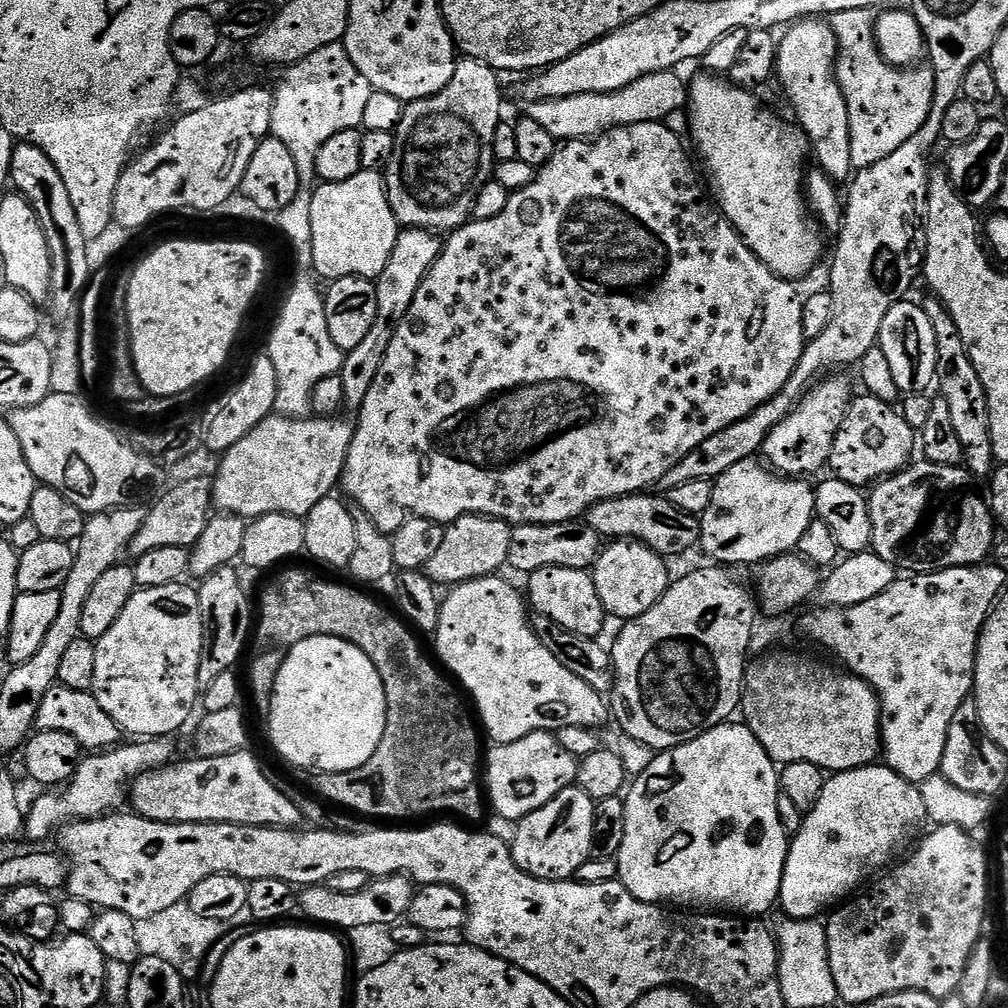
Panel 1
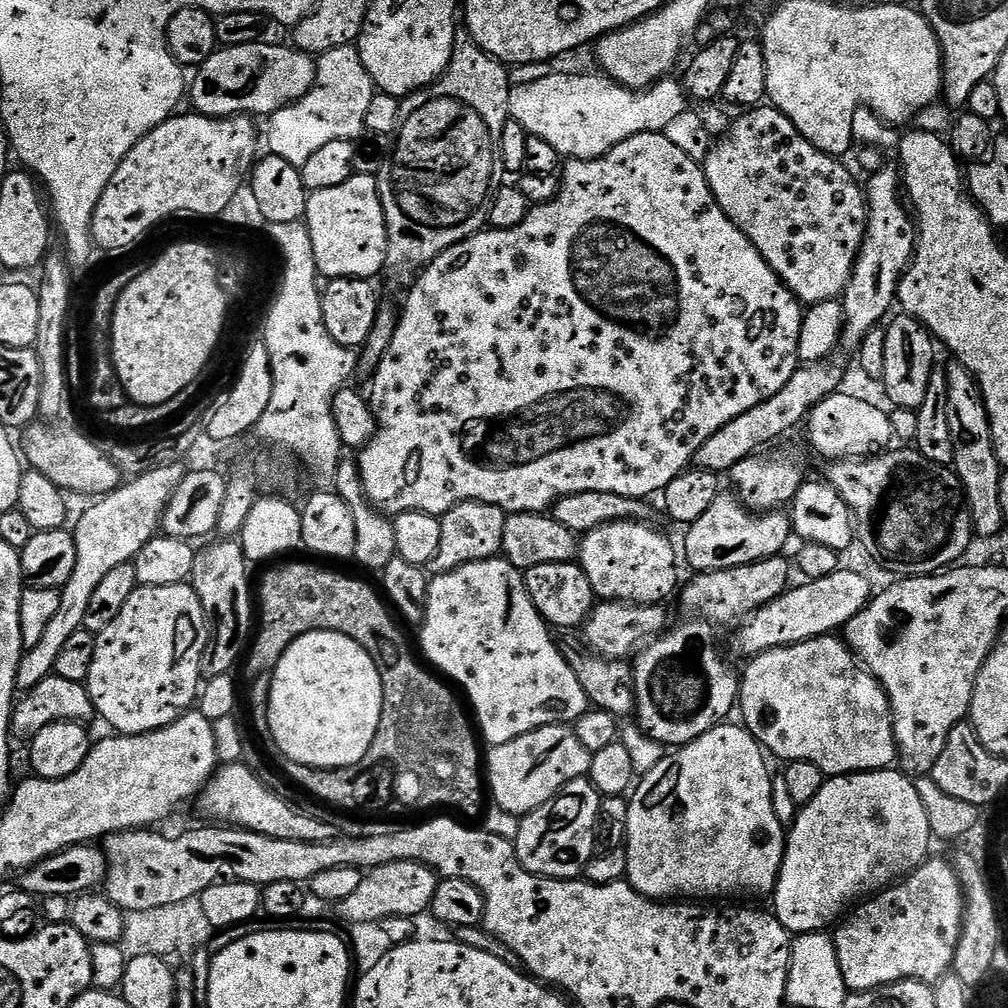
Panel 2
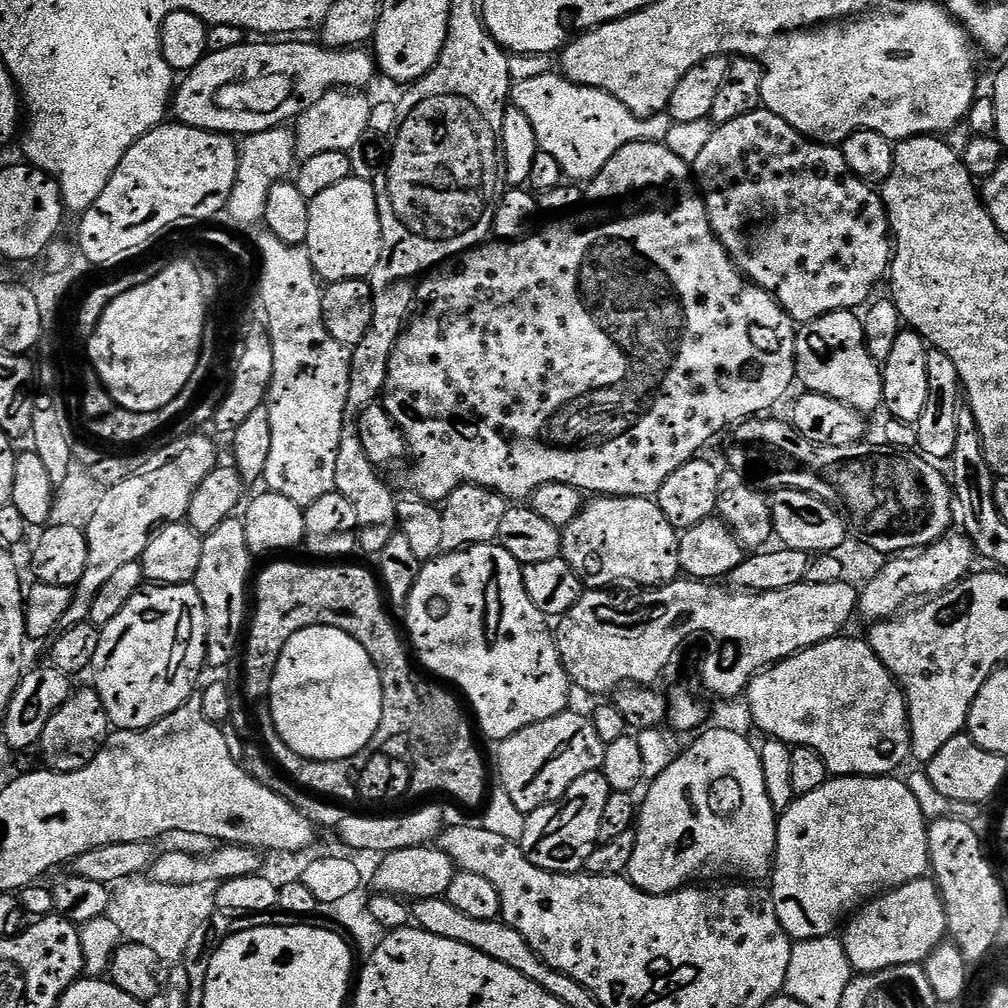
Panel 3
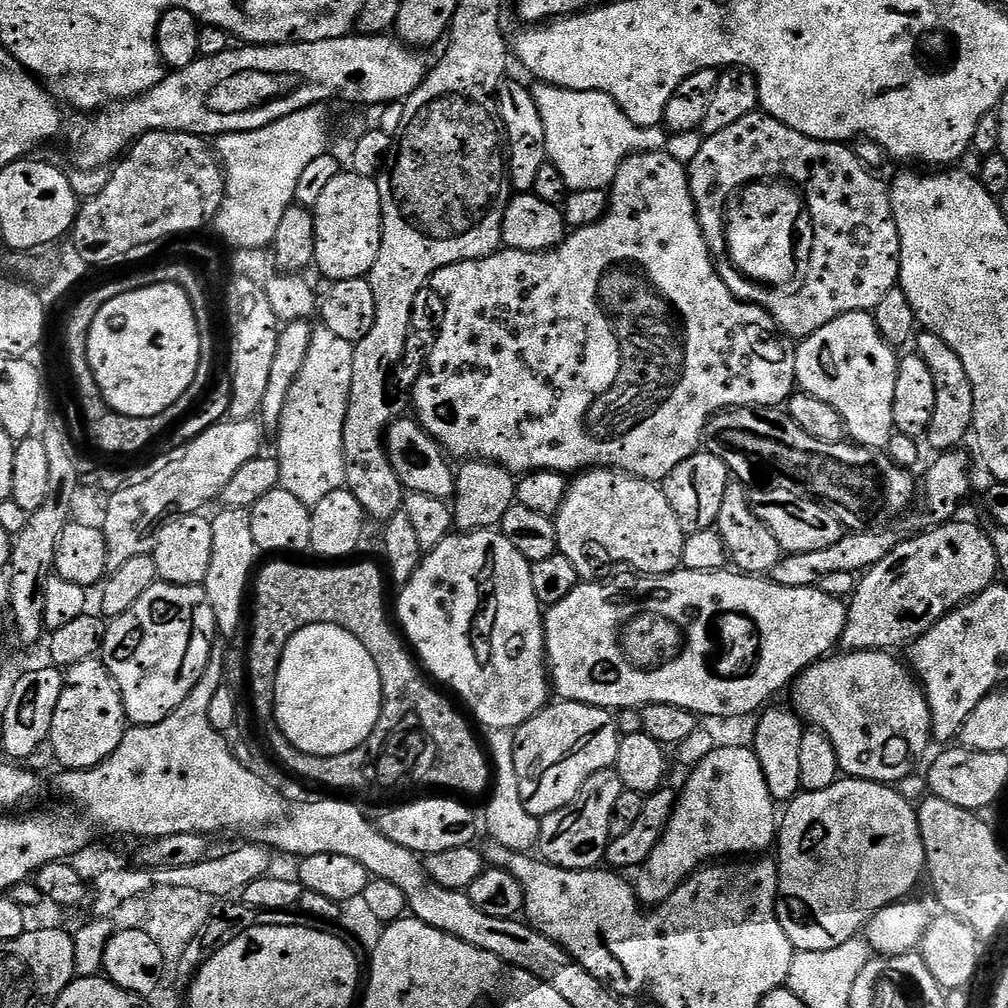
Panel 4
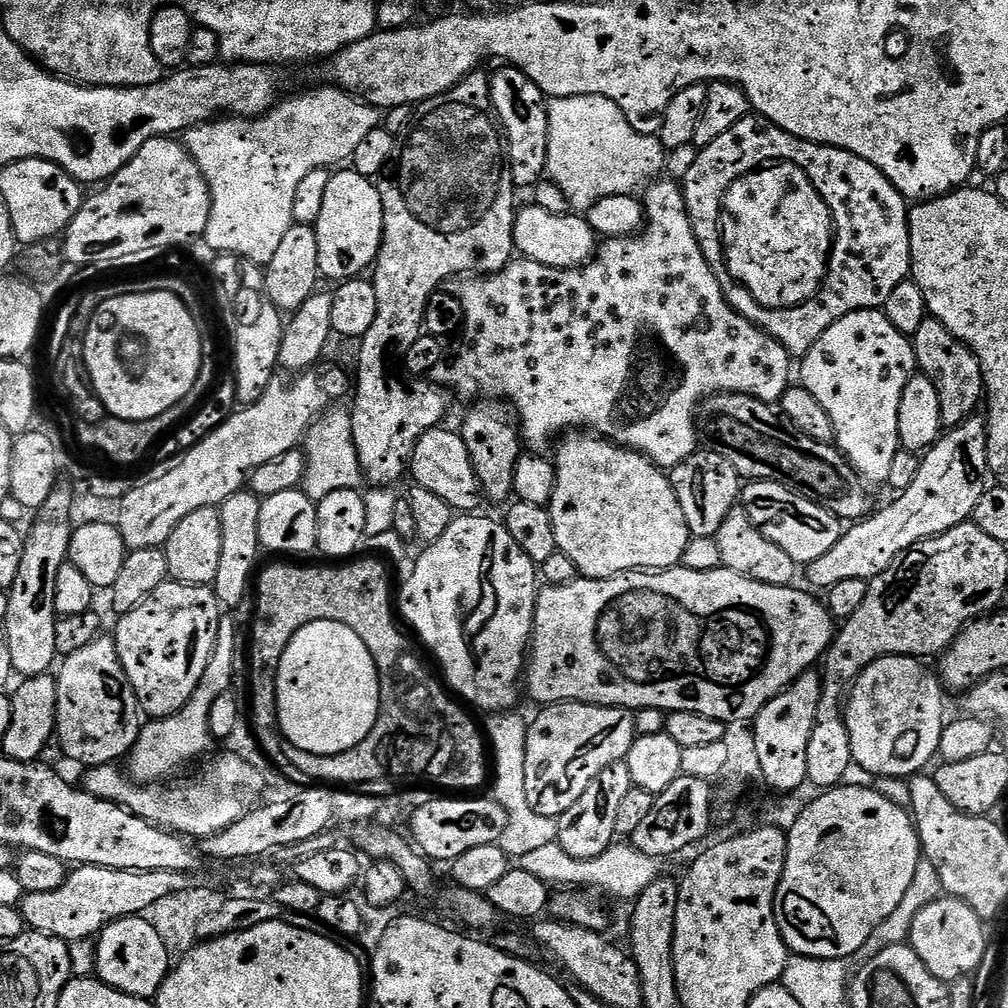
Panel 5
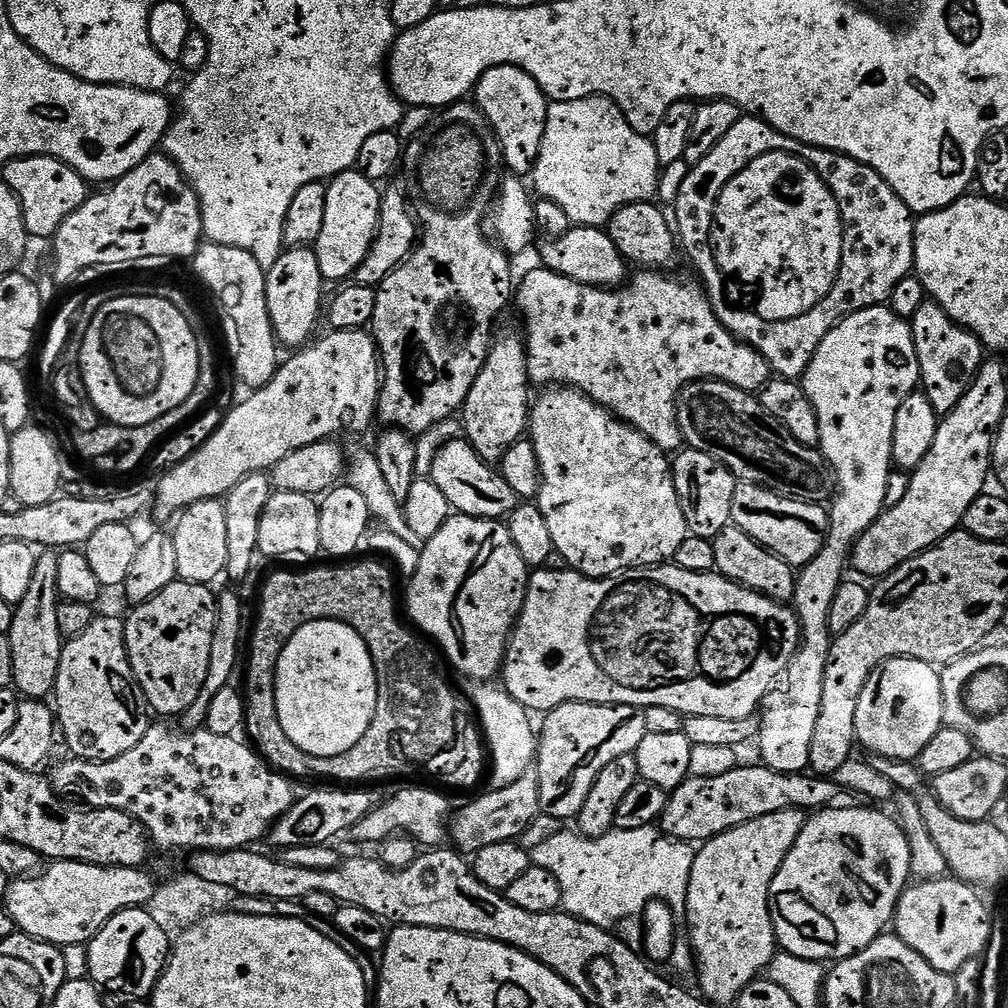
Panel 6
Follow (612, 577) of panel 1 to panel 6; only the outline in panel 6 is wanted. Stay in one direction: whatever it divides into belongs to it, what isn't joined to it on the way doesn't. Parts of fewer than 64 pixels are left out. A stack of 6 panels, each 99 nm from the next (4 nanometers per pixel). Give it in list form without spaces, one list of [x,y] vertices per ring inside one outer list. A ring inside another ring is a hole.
[[[567,386],[559,390],[548,390],[540,401],[533,403],[530,408],[530,439],[534,450],[538,454],[540,463],[540,494],[538,503],[546,523],[550,529],[550,538],[554,538],[554,546],[559,554],[566,558],[569,569],[580,572],[584,576],[590,576],[593,580],[602,580],[610,576],[619,576],[621,572],[633,568],[651,568],[669,563],[678,554],[678,546],[686,542],[690,535],[686,514],[682,510],[682,502],[678,498],[678,490],[674,486],[672,477],[672,465],[664,449],[646,438],[644,433],[633,428],[631,424],[625,424],[620,417],[607,408],[603,408],[598,402],[594,402],[585,392],[577,392],[575,388]]]

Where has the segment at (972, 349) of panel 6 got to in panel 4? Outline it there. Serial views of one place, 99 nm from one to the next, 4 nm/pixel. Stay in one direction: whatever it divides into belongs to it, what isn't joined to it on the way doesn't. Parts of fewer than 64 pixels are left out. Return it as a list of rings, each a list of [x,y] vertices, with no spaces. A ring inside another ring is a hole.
[[[921,331],[915,337],[915,355],[930,366],[930,375],[934,377],[934,415],[926,433],[926,441],[933,448],[933,453],[950,452],[961,447],[964,439],[969,439],[974,422],[974,386],[970,386],[970,377],[962,366],[962,358],[938,338],[938,334]]]

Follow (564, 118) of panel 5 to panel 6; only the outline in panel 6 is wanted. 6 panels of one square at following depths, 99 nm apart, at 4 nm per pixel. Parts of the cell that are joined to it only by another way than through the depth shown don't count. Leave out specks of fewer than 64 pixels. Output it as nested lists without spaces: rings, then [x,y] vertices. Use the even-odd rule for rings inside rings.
[[[592,96],[589,100],[571,100],[570,102],[558,100],[549,103],[548,117],[546,118],[546,134],[542,138],[542,150],[538,154],[536,169],[532,172],[530,180],[531,183],[536,183],[536,188],[540,191],[539,195],[543,199],[550,202],[558,202],[558,206],[562,206],[562,210],[566,210],[566,214],[572,220],[573,225],[585,228],[604,228],[608,221],[611,220],[612,215],[622,205],[651,201],[657,195],[661,171],[662,165],[656,153],[655,143],[649,137],[643,136],[638,130],[634,130],[634,126],[630,126],[630,122],[624,117],[624,111],[616,105],[615,100],[609,100],[603,96]]]

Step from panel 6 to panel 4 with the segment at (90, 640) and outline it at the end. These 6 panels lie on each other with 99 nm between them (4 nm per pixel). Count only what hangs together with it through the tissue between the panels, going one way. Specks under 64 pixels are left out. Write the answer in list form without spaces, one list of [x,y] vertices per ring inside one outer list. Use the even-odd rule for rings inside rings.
[[[103,659],[78,662],[67,669],[62,698],[58,698],[58,710],[54,710],[54,722],[50,726],[47,743],[64,770],[83,770],[98,766],[122,742],[130,721],[124,712],[122,694],[108,673]]]

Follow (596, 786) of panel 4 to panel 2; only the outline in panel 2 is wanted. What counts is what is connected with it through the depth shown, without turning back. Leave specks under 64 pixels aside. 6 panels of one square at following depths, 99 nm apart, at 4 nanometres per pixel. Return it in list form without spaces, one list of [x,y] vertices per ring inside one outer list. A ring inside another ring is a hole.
[[[591,779],[571,780],[559,796],[523,817],[514,841],[522,866],[536,876],[548,876],[551,880],[583,877],[584,867],[598,848],[601,799],[600,791],[594,787]]]

